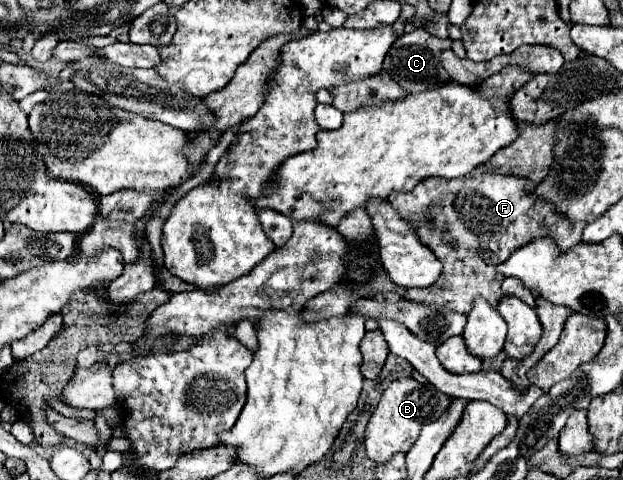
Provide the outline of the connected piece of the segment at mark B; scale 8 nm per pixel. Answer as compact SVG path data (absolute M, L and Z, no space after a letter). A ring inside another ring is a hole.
M399 378L387 386L383 392L377 410L373 412L367 432L365 432L365 446L367 456L373 462L385 462L395 452L407 454L409 448L415 444L423 424L437 420L449 406L449 396L441 392L433 392L433 386L421 386L415 378Z

